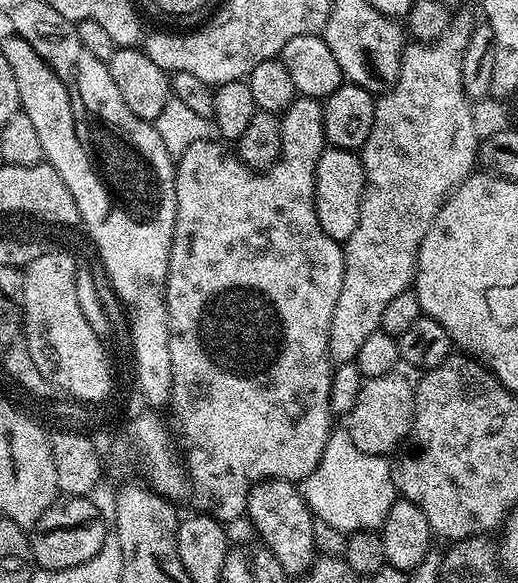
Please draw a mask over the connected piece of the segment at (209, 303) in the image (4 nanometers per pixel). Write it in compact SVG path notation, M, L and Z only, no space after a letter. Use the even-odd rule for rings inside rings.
M297 96L289 109L280 117L282 151L280 158L269 169L257 171L246 167L235 155L220 157L221 142L216 139L192 144L175 162L176 167L176 222L170 247L168 275L162 285L162 296L168 308L168 342L170 343L170 371L172 395L170 410L180 424L184 436L184 465L192 480L192 501L201 514L221 523L236 521L245 516L248 493L257 481L303 482L312 474L322 459L328 437L334 428L330 391L334 372L332 356L328 354L330 343L330 319L334 319L334 303L338 303L338 291L342 291L344 278L344 247L330 239L322 231L316 214L316 168L318 159L325 151L324 106L317 98Z

